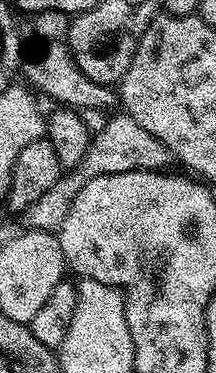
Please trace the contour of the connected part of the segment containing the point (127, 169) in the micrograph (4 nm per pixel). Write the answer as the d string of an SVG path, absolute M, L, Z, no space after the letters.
M124 113L113 115L101 128L92 132L87 153L83 153L83 161L79 165L68 168L43 197L29 203L27 209L20 212L21 227L26 231L60 232L63 221L67 221L67 213L71 213L71 205L75 205L75 197L79 197L79 189L87 185L87 181L95 181L95 177L103 177L111 173L131 173L132 171L164 171L174 162L172 153L159 141L159 137L151 137L139 121Z

